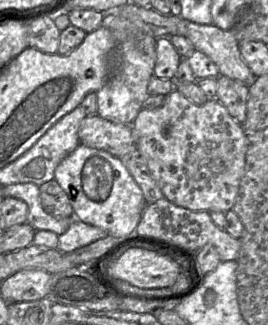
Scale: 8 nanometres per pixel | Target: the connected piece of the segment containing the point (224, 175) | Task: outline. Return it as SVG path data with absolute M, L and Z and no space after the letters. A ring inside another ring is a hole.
M174 89L167 95L164 106L158 109L141 109L131 124L137 150L146 159L148 168L171 203L192 210L223 212L232 210L244 175L247 152L247 132L217 99L197 105Z

